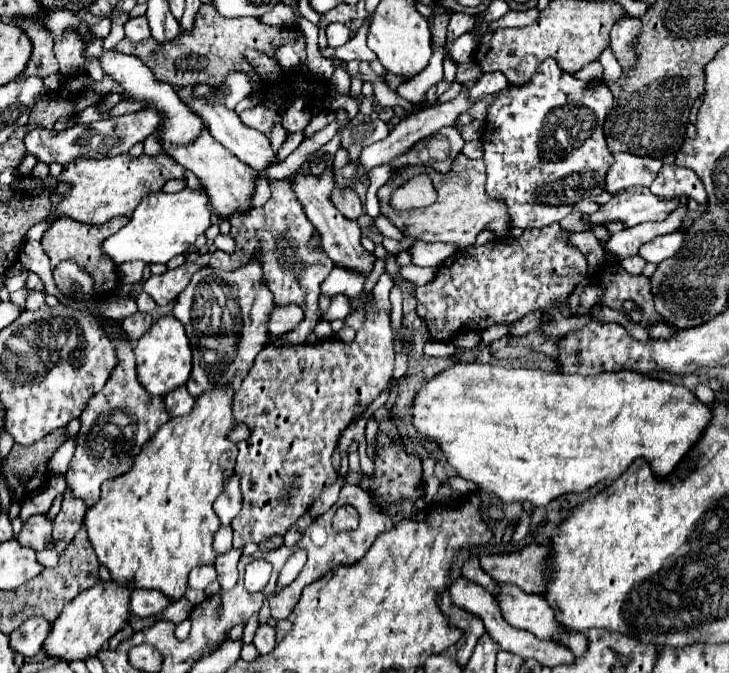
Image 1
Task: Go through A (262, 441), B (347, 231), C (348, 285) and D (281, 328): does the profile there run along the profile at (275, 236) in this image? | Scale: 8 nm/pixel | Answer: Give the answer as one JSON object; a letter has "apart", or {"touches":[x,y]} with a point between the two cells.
{"A":{"touches":[286,346]},"B":{"touches":[300,204]},"C":{"touches":[325,278]},"D":{"touches":[297,326]}}

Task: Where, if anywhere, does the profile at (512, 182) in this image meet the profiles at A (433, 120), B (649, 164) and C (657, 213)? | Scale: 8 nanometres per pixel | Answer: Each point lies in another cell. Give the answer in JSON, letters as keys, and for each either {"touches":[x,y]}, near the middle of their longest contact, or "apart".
{"A":{"touches":[488,107]},"B":{"touches":[607,172]},"C":{"touches":[596,204]}}

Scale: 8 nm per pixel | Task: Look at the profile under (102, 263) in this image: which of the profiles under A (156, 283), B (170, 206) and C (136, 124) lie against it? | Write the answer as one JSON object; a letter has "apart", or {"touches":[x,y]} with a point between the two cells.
{"A":"apart","B":{"touches":[108,237]},"C":"apart"}

